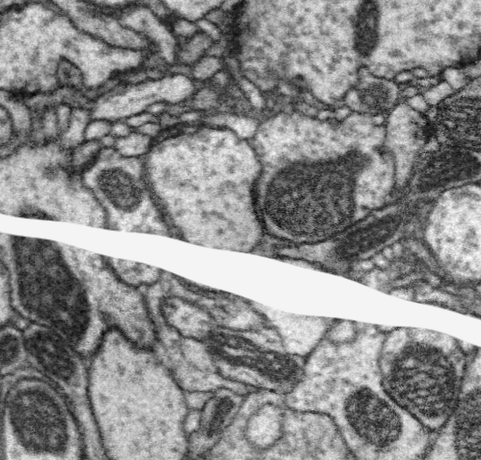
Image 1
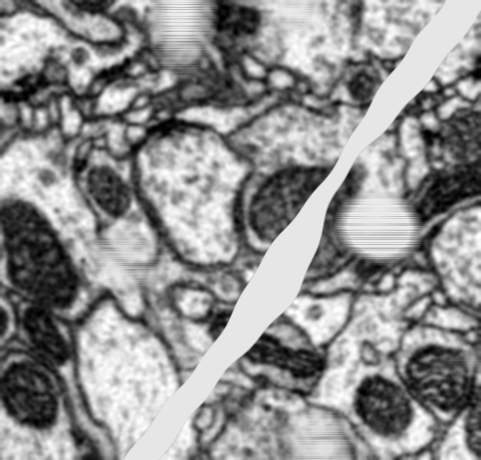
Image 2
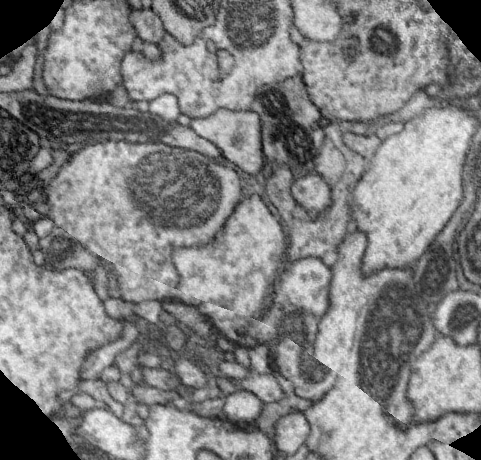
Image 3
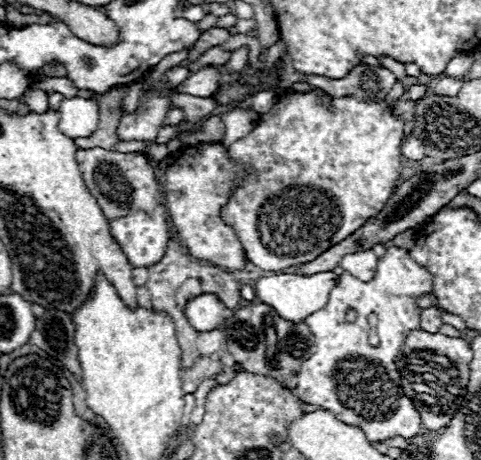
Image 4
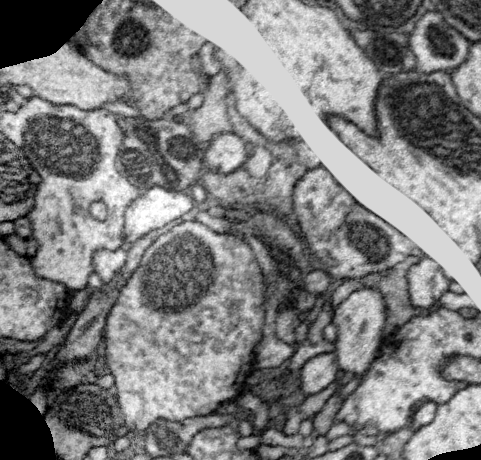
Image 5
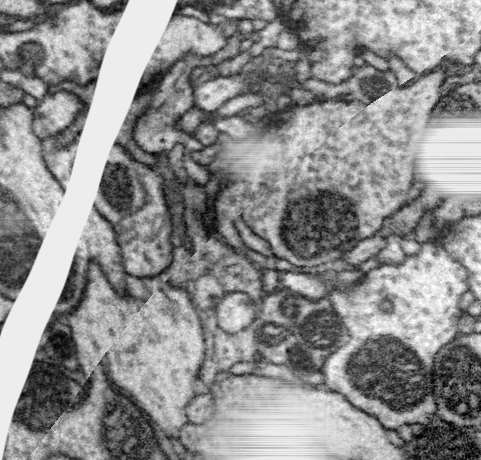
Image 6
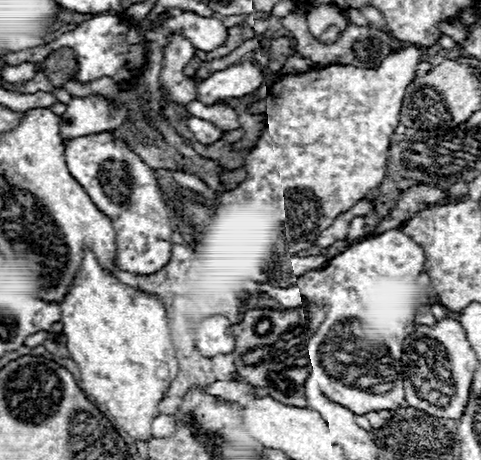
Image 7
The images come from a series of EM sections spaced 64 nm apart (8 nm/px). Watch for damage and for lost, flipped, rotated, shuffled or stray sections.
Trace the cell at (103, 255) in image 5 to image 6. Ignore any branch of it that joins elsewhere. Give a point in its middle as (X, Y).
(394, 254)

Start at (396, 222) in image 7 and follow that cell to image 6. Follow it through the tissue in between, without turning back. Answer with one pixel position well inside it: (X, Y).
(455, 206)

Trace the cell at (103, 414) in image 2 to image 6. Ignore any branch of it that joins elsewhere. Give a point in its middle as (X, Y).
(154, 340)

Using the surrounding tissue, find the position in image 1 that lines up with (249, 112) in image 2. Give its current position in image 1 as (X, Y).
(262, 115)

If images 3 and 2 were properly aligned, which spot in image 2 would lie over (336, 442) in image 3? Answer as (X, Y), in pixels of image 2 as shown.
(36, 141)

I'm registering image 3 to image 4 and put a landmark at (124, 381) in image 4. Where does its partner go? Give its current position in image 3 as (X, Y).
(417, 196)

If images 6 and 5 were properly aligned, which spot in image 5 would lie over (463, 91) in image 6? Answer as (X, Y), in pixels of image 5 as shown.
(107, 441)

